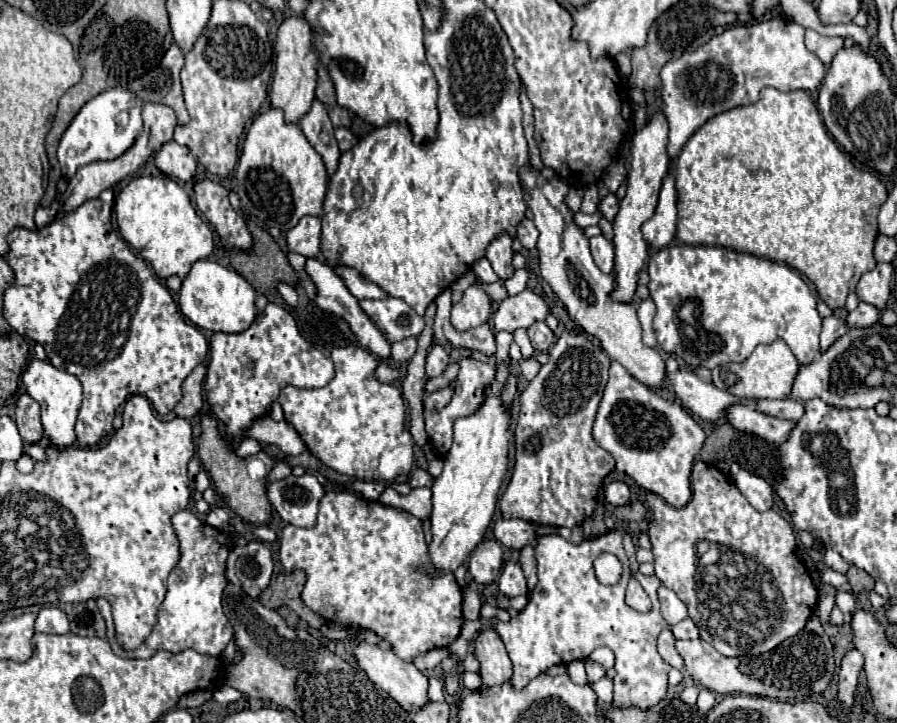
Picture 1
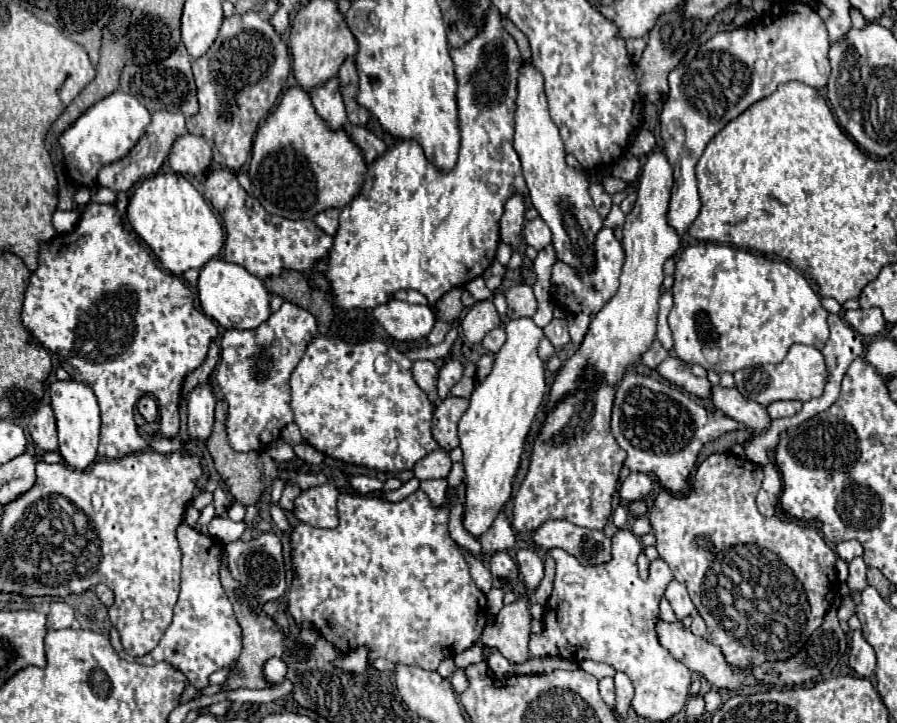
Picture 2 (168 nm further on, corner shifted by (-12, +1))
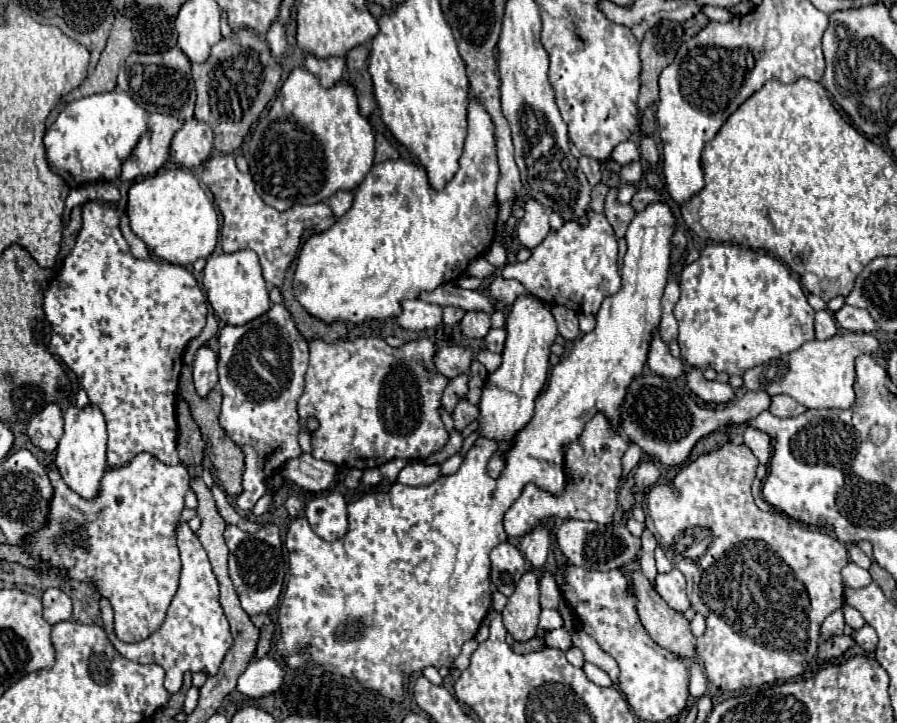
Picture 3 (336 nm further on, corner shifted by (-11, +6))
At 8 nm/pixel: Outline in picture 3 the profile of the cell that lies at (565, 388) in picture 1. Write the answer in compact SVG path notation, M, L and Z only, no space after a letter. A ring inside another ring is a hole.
M602 413L592 417L584 427L580 441L566 449L566 469L580 477L580 483L568 483L560 497L538 489L536 485L526 485L524 493L514 501L514 505L504 513L504 531L508 537L522 537L530 533L538 523L550 517L560 519L586 519L596 523L612 523L612 513L616 511L616 491L622 477L622 455L628 443L612 429Z

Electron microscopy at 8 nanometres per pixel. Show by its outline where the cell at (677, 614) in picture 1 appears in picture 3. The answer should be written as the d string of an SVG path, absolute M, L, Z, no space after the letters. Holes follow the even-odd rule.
M672 569L670 573L658 573L654 579L654 589L672 609L686 611L690 607L686 597L686 581L678 569Z

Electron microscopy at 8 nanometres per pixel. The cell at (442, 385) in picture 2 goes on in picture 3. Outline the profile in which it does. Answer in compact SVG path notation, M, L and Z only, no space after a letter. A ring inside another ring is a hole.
M460 375L460 377L454 377L448 385L448 389L444 391L442 395L442 407L452 415L454 413L454 407L460 399L464 399L468 393L468 377Z

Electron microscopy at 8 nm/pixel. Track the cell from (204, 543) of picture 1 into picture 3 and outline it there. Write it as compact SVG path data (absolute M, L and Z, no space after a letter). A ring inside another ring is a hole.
M180 523L176 527L176 539L180 545L180 559L182 559L178 589L176 589L176 595L168 607L164 623L146 641L136 643L136 645L122 643L114 635L110 603L104 597L100 599L100 617L104 621L104 631L110 639L110 643L116 647L116 651L122 657L126 655L128 661L134 661L140 665L148 665L148 663L160 665L166 671L166 689L170 693L180 691L182 675L186 671L190 671L190 673L200 671L208 677L216 675L220 669L220 663L224 659L224 653L228 653L228 649L232 645L228 619L224 617L224 611L220 609L220 601L218 601L218 581L212 573L212 567L208 563L208 555L204 551L204 547L200 545L198 537L190 531L188 523Z

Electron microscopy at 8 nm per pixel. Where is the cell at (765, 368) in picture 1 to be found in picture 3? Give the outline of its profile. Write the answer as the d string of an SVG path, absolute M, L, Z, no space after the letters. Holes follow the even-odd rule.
M836 333L826 341L806 341L804 347L768 361L764 365L752 367L744 373L744 387L748 391L768 389L768 393L790 395L808 409L848 409L854 403L854 361L860 355L878 357L880 341L870 333Z

